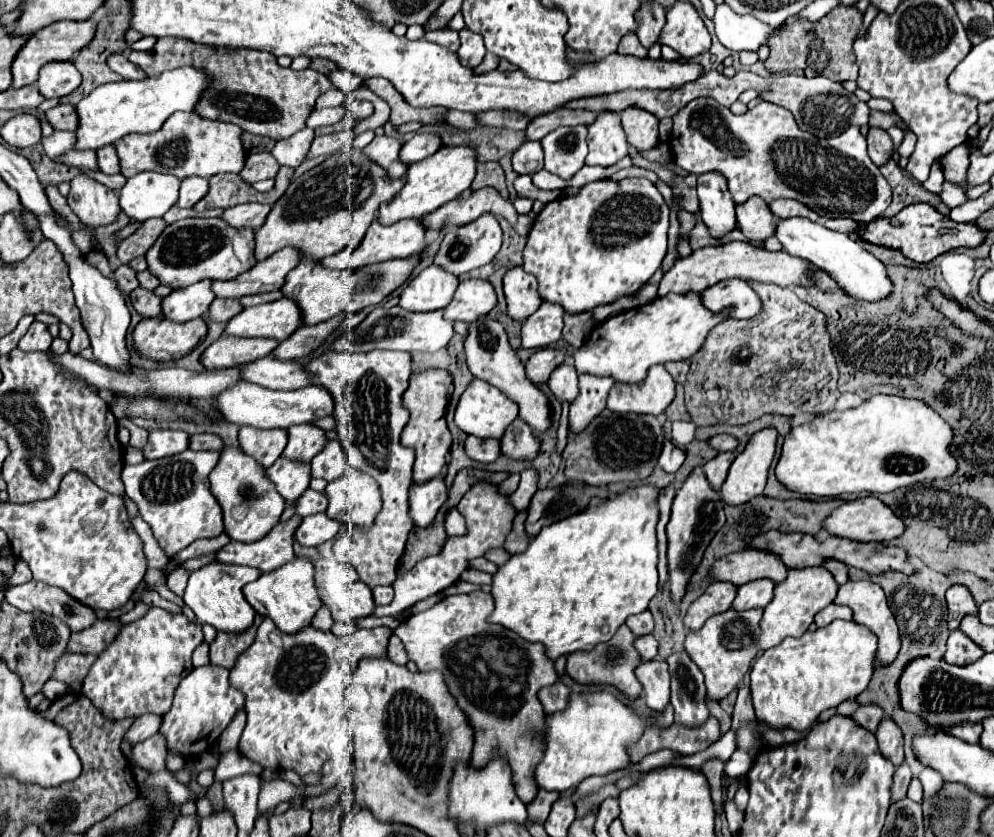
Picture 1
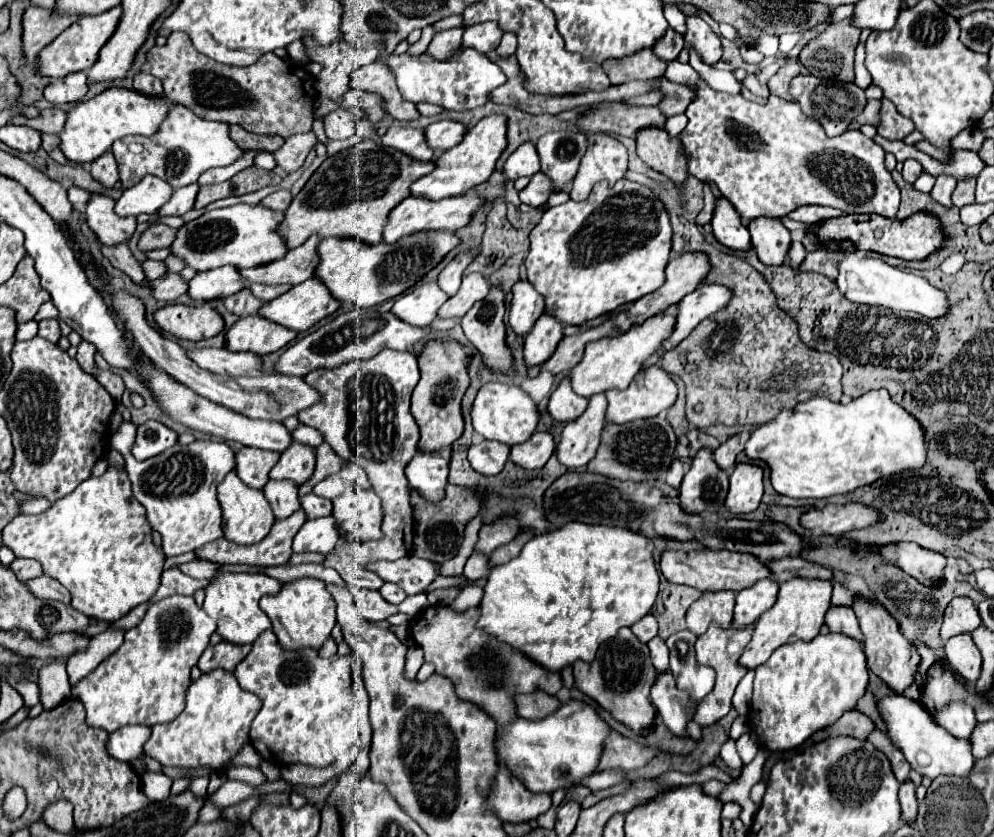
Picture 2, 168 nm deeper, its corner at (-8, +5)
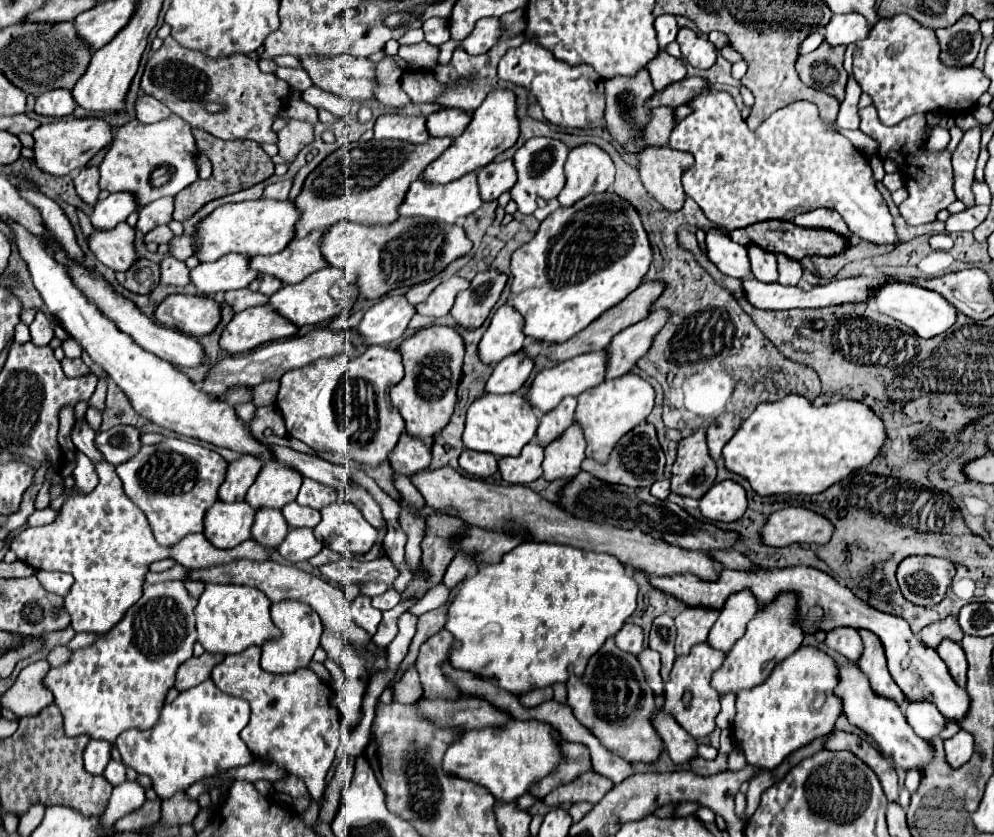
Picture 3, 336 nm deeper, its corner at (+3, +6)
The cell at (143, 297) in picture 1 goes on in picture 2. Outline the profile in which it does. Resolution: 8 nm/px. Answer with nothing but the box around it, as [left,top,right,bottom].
[149,273,187,303]

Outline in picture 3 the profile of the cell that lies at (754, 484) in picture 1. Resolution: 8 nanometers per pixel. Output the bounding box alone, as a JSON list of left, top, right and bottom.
[700,480,746,522]

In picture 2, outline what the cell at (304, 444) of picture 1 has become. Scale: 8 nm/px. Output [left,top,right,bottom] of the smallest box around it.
[271,441,315,485]

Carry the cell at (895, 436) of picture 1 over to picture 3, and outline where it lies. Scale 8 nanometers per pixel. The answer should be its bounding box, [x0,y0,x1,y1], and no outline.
[722,394,886,496]

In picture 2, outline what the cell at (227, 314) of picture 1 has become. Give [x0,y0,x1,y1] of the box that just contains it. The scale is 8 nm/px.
[223,287,263,317]

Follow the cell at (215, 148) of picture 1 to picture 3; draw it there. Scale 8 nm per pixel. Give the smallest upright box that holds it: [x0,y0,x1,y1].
[100,116,198,206]

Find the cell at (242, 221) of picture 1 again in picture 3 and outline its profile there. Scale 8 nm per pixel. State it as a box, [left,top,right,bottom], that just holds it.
[264,180,292,200]

